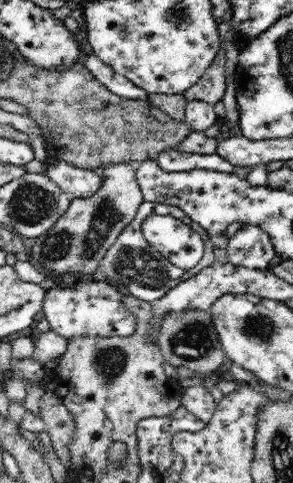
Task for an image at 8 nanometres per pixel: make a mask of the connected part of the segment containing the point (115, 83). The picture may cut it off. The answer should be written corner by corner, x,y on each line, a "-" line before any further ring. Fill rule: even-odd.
88,54
82,63
110,93
123,97
125,100
148,100
148,93
138,88
128,78
114,72
111,67
103,64
94,54

